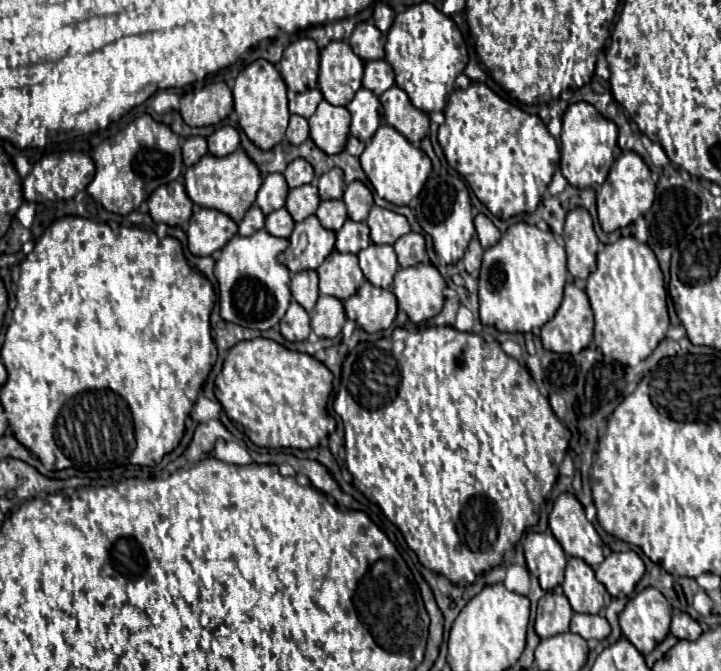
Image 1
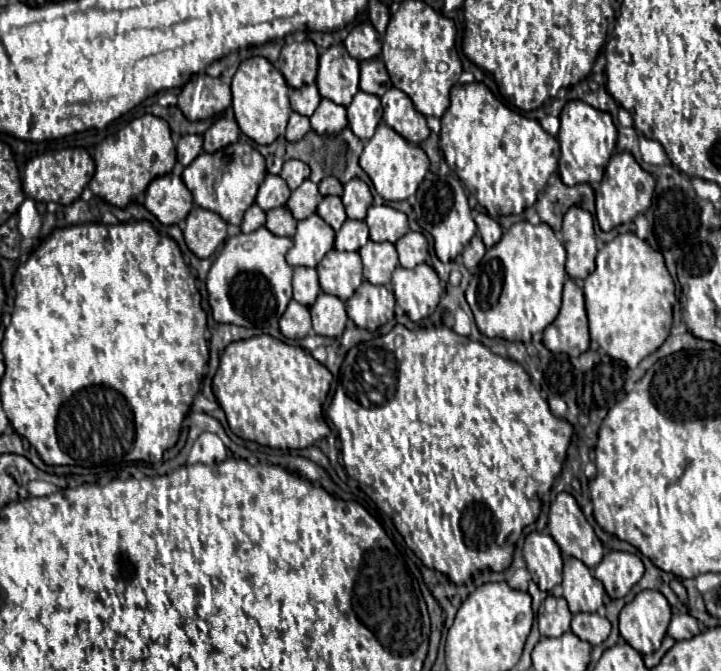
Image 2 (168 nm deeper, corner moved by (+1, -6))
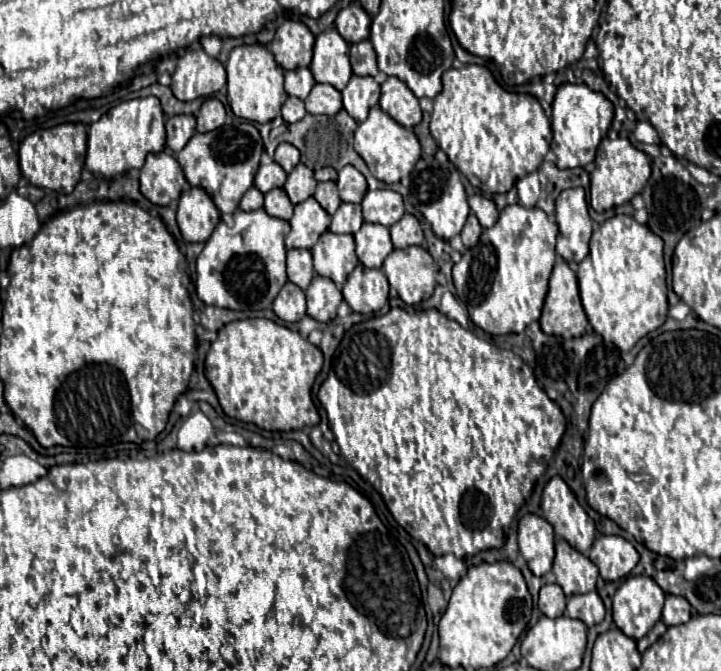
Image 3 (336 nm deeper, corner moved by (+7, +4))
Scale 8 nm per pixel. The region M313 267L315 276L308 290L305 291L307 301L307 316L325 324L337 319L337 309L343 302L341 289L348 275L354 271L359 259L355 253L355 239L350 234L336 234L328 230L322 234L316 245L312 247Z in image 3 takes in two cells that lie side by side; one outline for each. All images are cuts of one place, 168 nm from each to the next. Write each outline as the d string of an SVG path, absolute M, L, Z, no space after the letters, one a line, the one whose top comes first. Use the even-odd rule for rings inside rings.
M328 230L312 247L315 274L331 279L341 290L348 275L354 271L359 259L355 253L355 239L350 234L336 234Z
M315 274L305 291L307 316L325 324L337 319L337 309L343 302L343 295L331 279Z

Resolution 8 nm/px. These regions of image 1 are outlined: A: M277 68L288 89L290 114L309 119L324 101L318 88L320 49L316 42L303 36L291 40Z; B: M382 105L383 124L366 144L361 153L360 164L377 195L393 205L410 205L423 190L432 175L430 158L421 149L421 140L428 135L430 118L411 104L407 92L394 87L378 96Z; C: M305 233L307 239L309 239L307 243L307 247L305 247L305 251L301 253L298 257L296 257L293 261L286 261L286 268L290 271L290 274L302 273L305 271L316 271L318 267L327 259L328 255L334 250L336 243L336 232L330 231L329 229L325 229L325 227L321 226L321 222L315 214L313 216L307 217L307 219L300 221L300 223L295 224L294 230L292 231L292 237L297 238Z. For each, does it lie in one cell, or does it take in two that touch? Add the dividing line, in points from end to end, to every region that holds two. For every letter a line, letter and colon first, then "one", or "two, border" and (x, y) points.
A: two, border (317, 88), (308, 88), (303, 92), (288, 92)
B: two, border (383, 123), (389, 124), (398, 130), (414, 146), (419, 148)
C: one

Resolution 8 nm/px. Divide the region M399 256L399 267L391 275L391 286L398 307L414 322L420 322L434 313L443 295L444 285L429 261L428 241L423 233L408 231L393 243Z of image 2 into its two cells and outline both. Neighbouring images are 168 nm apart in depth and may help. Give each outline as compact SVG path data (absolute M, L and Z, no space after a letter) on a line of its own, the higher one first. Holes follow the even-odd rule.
M408 231L393 243L399 256L399 266L412 269L420 263L429 261L428 241L423 233Z
M430 262L412 269L396 267L391 275L391 286L398 307L414 322L434 313L443 295L444 285Z

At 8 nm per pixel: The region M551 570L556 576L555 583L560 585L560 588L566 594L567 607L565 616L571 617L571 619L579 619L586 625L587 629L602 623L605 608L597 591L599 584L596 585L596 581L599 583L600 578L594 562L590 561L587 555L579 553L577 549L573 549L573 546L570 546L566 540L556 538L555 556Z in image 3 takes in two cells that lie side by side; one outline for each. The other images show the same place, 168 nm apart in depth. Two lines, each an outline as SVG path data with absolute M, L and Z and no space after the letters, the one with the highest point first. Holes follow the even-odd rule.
M556 538L555 556L551 569L556 576L557 585L560 585L566 598L571 595L582 595L597 590L599 584L599 572L585 554L573 549L566 540Z
M597 590L567 598L565 616L579 619L587 629L602 623L604 615L605 608Z

